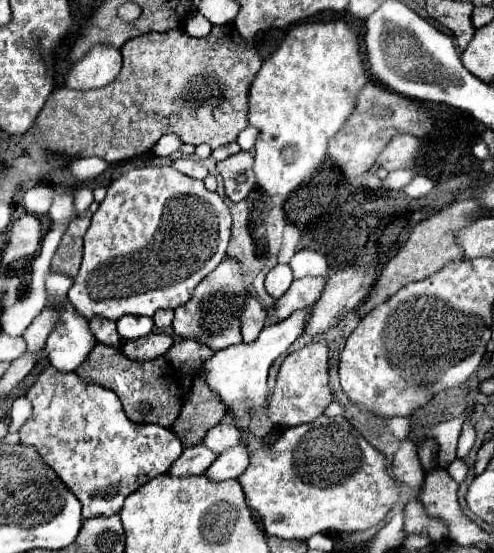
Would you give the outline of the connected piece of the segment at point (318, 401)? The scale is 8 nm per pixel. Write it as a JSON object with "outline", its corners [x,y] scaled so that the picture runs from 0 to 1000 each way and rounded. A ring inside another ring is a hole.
{"outline":[[[638,615],[597,637],[589,637],[561,676],[561,694],[540,734],[540,752],[561,770],[601,770],[634,763],[674,727],[666,702],[666,629],[658,615]]]}

